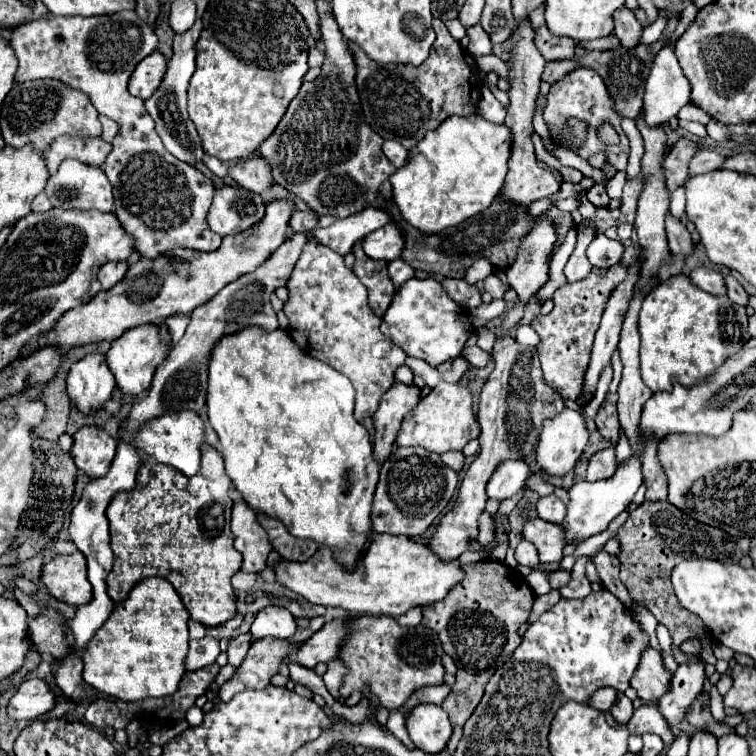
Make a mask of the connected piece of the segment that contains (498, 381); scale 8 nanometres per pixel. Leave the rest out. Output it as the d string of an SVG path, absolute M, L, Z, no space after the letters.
M505 333L503 337L497 339L493 347L493 361L495 369L489 375L487 383L483 385L477 411L477 421L481 425L481 435L479 435L481 451L469 465L461 481L455 505L441 517L433 537L427 543L427 547L437 557L445 557L445 561L457 559L463 551L481 549L481 545L477 543L477 519L481 511L485 511L485 501L487 501L485 485L493 475L493 471L497 469L497 463L503 463L505 459L513 461L527 459L537 445L543 421L553 419L565 409L563 399L543 381L541 363L535 349L525 349L511 335Z

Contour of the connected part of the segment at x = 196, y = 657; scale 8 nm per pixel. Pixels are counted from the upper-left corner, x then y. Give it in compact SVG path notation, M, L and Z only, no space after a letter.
M191 639L189 641L189 655L187 655L187 671L195 671L201 667L207 667L217 661L221 649L217 639Z

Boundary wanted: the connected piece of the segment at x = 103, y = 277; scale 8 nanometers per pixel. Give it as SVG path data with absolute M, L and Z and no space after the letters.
M111 261L111 263L105 263L101 269L99 269L99 281L103 285L103 289L109 289L113 287L115 283L119 283L123 277L125 277L125 271L129 269L129 265L125 261Z

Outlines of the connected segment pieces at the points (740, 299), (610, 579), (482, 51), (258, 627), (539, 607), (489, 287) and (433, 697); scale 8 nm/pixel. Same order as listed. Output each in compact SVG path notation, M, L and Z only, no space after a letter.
M725 275L725 285L727 285L727 295L731 297L731 301L739 303L739 305L747 305L747 293L741 287L741 283L733 277L733 275Z
M599 551L591 557L591 561L597 567L597 573L603 581L603 587L607 591L611 591L617 599L621 599L625 607L629 607L633 603L633 599L629 597L625 585L619 581L619 559L615 555L609 555L607 551Z
M477 23L473 27L467 29L467 37L469 37L469 47L467 51L473 55L473 57L479 57L479 55L491 55L493 51L493 45L489 41L489 35L483 31L483 27Z
M263 607L251 625L251 635L253 639L291 639L295 629L295 617L285 607Z
M557 589L549 591L547 595L539 595L539 597L535 599L533 611L531 611L529 619L527 619L527 625L531 625L533 621L537 621L537 619L539 619L539 615L541 615L541 613L545 613L547 609L551 609L559 599L561 599L561 595L559 595L559 591L557 591Z
M489 275L485 281L483 281L483 287L487 293L491 293L493 299L501 299L503 293L507 291L507 285L501 283L501 279L497 275Z
M443 683L443 685L439 685L439 687L423 687L423 689L419 689L419 691L415 691L411 697L409 697L409 701L405 703L405 707L401 707L401 713L403 715L407 715L409 713L409 709L413 709L413 707L417 707L417 705L421 705L421 703L433 703L433 705L443 705L443 701L445 701L445 697L449 695L449 687Z

